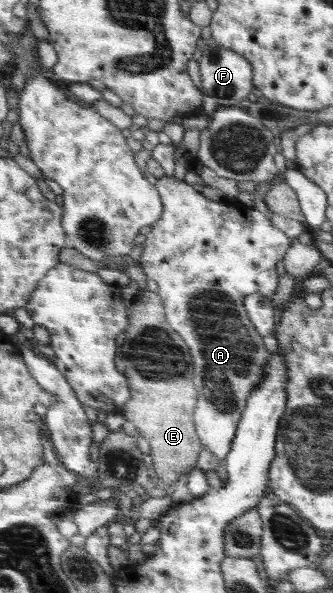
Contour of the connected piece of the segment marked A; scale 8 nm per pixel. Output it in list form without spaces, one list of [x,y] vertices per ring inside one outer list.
[[[174,176],[158,178],[156,186],[162,195],[163,213],[146,234],[140,265],[158,285],[171,328],[192,345],[198,390],[195,430],[203,447],[224,461],[252,391],[266,379],[271,354],[249,320],[243,301],[253,293],[272,296],[277,291],[276,263],[290,248],[290,239],[262,212],[254,208],[240,211],[228,203],[210,201]]]

